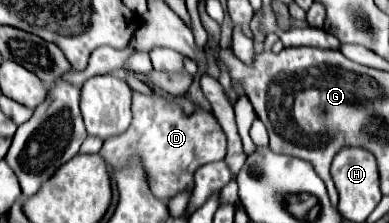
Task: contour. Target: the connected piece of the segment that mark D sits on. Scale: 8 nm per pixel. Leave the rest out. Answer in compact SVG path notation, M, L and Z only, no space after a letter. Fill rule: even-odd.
M133 92L133 122L129 130L121 136L109 138L99 154L105 158L105 162L117 166L117 162L125 162L133 150L141 150L141 158L145 158L147 182L153 194L157 194L161 200L169 200L187 186L193 186L193 172L199 166L223 160L225 148L225 134L209 112L197 108L191 116L185 116L177 104L171 104L157 94L147 96Z

